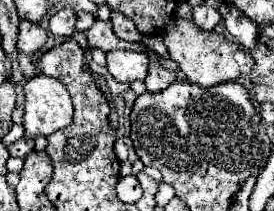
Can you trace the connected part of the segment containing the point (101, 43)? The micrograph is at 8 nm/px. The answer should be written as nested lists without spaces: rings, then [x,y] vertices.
[[[96,21],[96,23],[92,25],[92,31],[88,29],[86,35],[88,35],[90,47],[92,47],[92,49],[102,49],[104,53],[114,51],[114,49],[130,49],[130,43],[126,43],[126,41],[122,41],[122,39],[118,39],[118,37],[114,35],[111,21],[108,21],[108,23]]]

